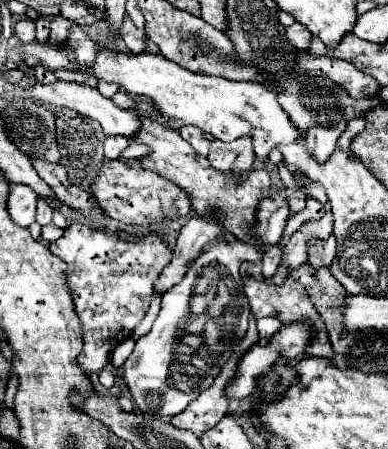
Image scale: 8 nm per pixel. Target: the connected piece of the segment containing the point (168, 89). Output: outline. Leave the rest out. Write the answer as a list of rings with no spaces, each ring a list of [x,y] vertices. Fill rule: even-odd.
[[[52,40],[44,42],[28,42],[20,44],[16,50],[22,58],[34,56],[40,60],[40,64],[46,70],[70,70],[70,72],[82,72],[84,76],[94,76],[96,80],[114,82],[120,88],[124,88],[132,96],[144,96],[152,98],[150,102],[158,110],[156,120],[160,124],[180,128],[184,124],[194,124],[206,134],[212,134],[218,140],[232,142],[240,136],[252,136],[254,140],[254,152],[258,158],[266,158],[268,152],[278,144],[290,144],[298,138],[298,130],[294,130],[292,122],[288,122],[288,114],[284,114],[282,106],[276,100],[276,94],[272,94],[264,84],[256,82],[232,82],[226,78],[206,76],[206,74],[192,74],[190,70],[184,70],[182,66],[176,66],[176,62],[168,62],[168,58],[160,54],[128,54],[118,52],[110,48],[98,46],[94,66],[86,68],[72,62],[68,58],[68,52],[74,52],[74,46],[70,42],[54,44]]]

